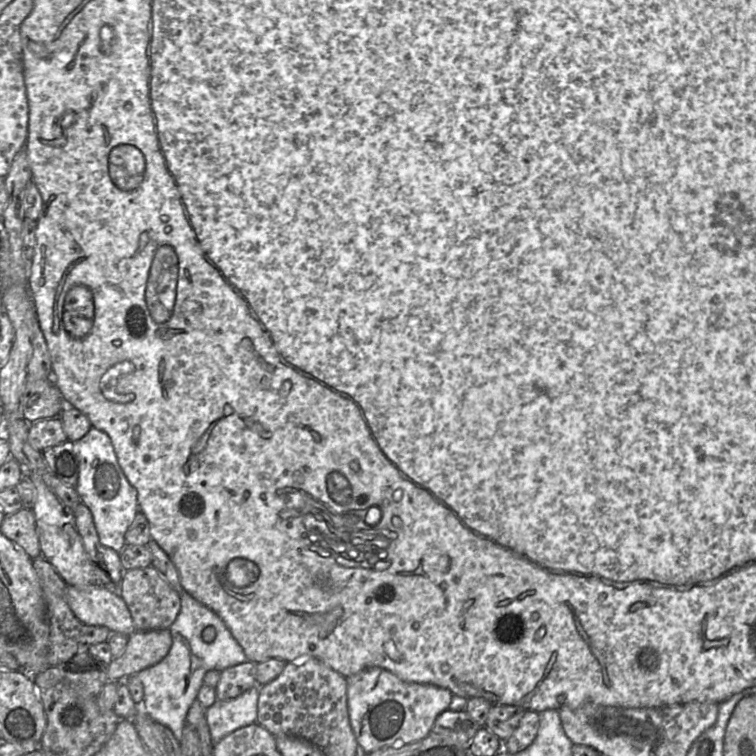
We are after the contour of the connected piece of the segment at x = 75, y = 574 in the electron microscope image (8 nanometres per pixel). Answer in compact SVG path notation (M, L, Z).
M29 474L28 479L36 490L36 501L32 511L35 516L41 556L51 563L67 585L95 584L96 569L85 551L72 511L58 499L41 478Z

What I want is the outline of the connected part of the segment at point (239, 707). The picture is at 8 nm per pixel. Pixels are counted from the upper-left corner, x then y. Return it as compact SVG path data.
M254 686L236 698L216 700L205 711L213 746L233 731L257 721L260 686Z

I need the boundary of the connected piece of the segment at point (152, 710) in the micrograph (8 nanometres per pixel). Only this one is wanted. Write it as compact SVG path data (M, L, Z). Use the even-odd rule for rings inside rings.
M183 590L180 593L181 608L175 621L169 627L172 645L169 653L159 663L141 670L136 676L143 685L143 702L140 706L149 717L169 728L175 739L181 741L186 725L187 713L197 699L209 670L223 671L226 668L246 662L243 648L233 637L224 621L210 608ZM205 627L215 628L215 639L206 643L202 639Z

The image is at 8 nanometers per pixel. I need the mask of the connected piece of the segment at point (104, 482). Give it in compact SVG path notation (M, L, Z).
M92 426L84 437L74 442L74 446L79 465L78 482L75 489L91 512L100 543L120 553L126 545L125 533L139 512L137 491L119 466L111 439L106 433Z

